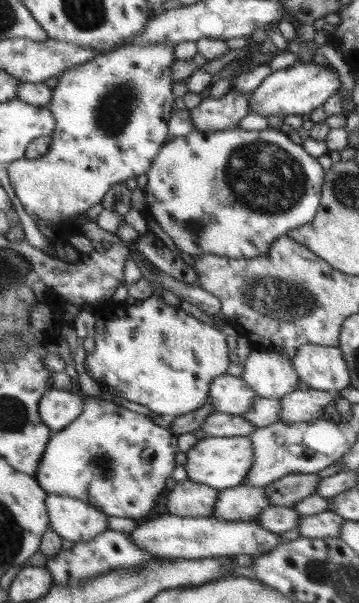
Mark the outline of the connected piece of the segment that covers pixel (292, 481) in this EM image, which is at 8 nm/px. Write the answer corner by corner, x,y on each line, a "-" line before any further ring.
291,474
264,486
271,506
290,507
314,494
322,478
318,474

